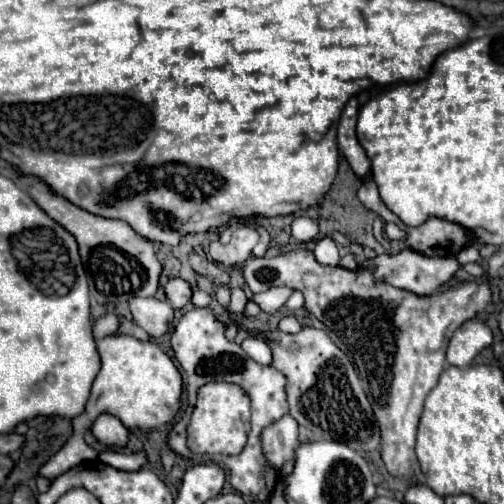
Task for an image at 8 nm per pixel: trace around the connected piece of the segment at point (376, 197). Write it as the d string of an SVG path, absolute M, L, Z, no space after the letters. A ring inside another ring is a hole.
M372 180L362 184L362 188L358 190L358 198L360 198L360 202L362 202L368 210L372 210L372 212L376 212L378 216L382 216L382 220L394 220L396 224L400 224L400 218L398 218L392 210L388 210L386 204L382 202L382 198L380 198L380 194L378 194L378 188L376 188L376 184L374 184Z

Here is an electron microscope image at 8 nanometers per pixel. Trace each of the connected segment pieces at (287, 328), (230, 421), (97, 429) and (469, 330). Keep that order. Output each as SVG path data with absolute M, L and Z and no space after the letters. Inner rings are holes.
M290 314L290 316L284 316L282 320L280 320L280 324L278 324L278 328L282 330L282 332L290 332L290 334L296 334L296 332L300 332L300 324L298 324L298 320Z
M204 384L188 428L188 448L196 454L236 454L246 446L250 432L250 398L236 384Z
M110 414L98 416L98 420L92 426L92 434L96 436L98 442L106 446L124 446L130 436L124 424L116 416L110 416Z
M468 320L450 338L446 358L452 366L470 366L476 354L490 344L492 344L490 328L480 320Z

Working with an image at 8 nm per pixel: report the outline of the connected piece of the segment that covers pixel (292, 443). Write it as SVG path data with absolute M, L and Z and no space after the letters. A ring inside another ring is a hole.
M288 414L262 430L262 448L274 468L282 468L284 462L292 460L298 444L298 422Z

